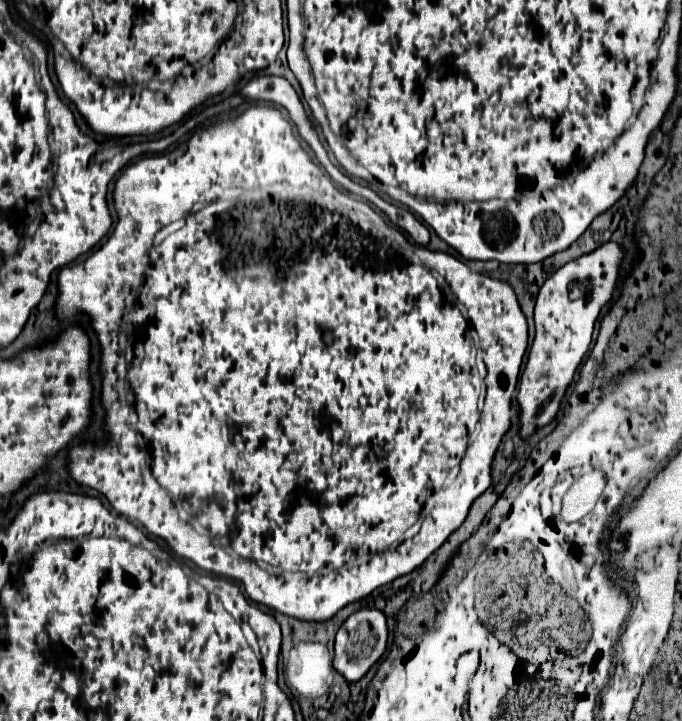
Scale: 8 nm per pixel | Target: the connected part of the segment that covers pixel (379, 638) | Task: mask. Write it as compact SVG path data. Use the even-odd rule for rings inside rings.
M365 608L355 614L351 614L341 628L337 630L335 638L335 658L333 666L339 670L349 682L357 682L367 674L367 670L381 658L387 646L387 620L385 614L377 608Z

